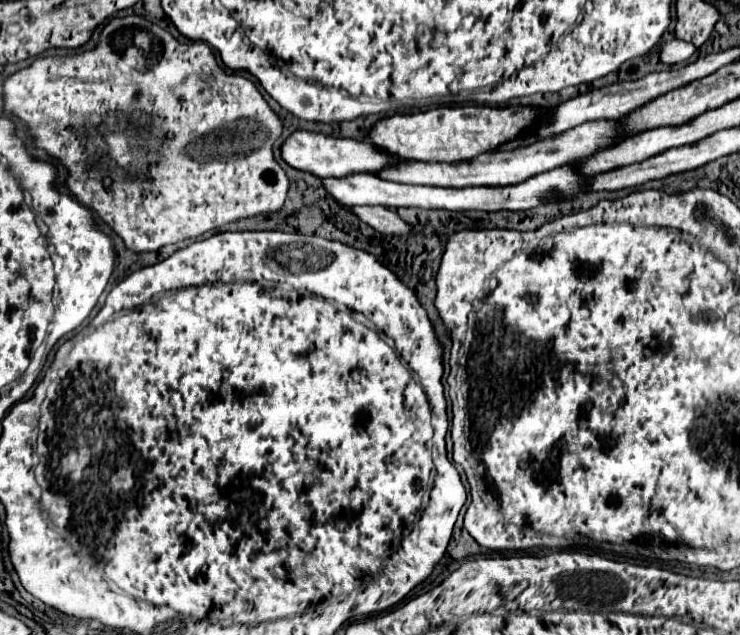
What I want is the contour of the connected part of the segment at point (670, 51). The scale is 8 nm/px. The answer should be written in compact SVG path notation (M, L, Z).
M673 40L661 48L661 62L679 64L679 62L689 60L695 52L697 52L697 48L693 44L685 42L685 40Z

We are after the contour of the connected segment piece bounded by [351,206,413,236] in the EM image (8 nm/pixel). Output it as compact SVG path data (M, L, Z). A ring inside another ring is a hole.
M353 206L351 212L355 212L365 224L375 228L381 234L393 234L393 236L407 236L411 232L411 224L401 220L397 212L385 208L385 206Z

